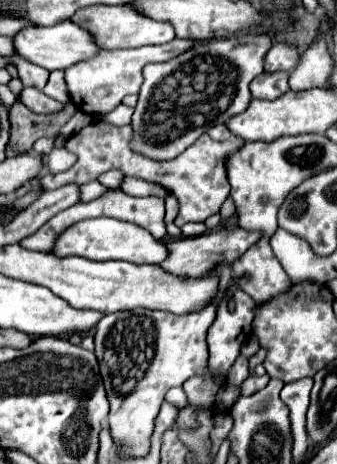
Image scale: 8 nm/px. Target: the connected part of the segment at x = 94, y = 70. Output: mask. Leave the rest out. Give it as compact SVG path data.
M174 39L164 45L136 47L136 49L118 49L118 51L100 51L94 59L80 61L66 69L66 85L70 89L70 101L84 113L98 115L108 113L120 105L122 97L138 93L142 85L142 67L152 61L170 61L172 57L188 51L196 41L190 39Z

